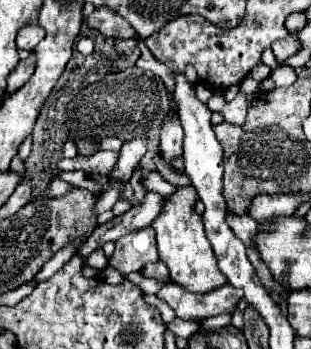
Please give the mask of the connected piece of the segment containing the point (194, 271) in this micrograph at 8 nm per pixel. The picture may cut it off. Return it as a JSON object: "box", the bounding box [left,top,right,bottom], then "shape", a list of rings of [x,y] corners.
{"box":[151,186,225,292],"shape":[[[179,186],[171,196],[163,202],[163,212],[153,220],[151,228],[157,232],[157,248],[159,258],[167,264],[171,272],[171,280],[187,288],[189,292],[209,292],[225,284],[225,276],[217,268],[217,260],[213,248],[205,236],[201,214],[195,212],[197,192],[193,186]]]}

